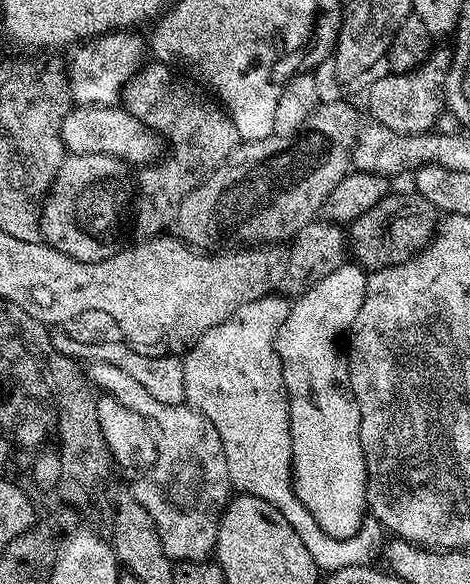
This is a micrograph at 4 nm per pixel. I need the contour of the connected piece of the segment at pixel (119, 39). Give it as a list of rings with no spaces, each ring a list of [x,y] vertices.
[[[112,31],[80,44],[69,57],[67,91],[75,105],[115,105],[129,79],[144,64],[145,41],[135,31]]]

